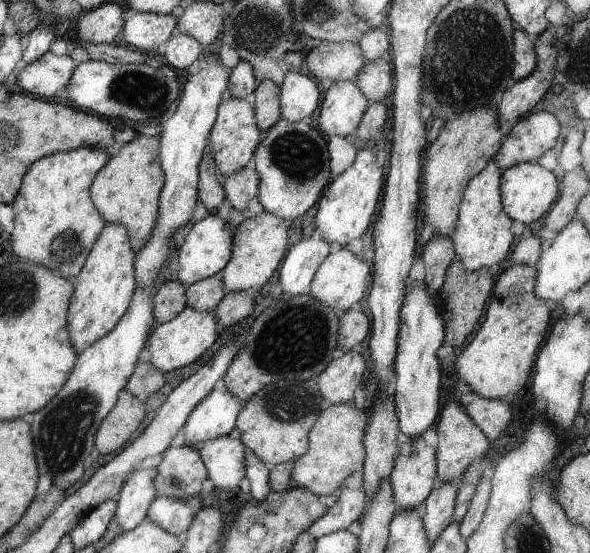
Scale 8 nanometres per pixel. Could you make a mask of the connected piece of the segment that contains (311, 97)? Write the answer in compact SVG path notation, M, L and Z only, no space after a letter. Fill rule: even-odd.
M291 71L281 83L281 114L288 121L312 119L322 101L323 91L317 80L307 74Z

